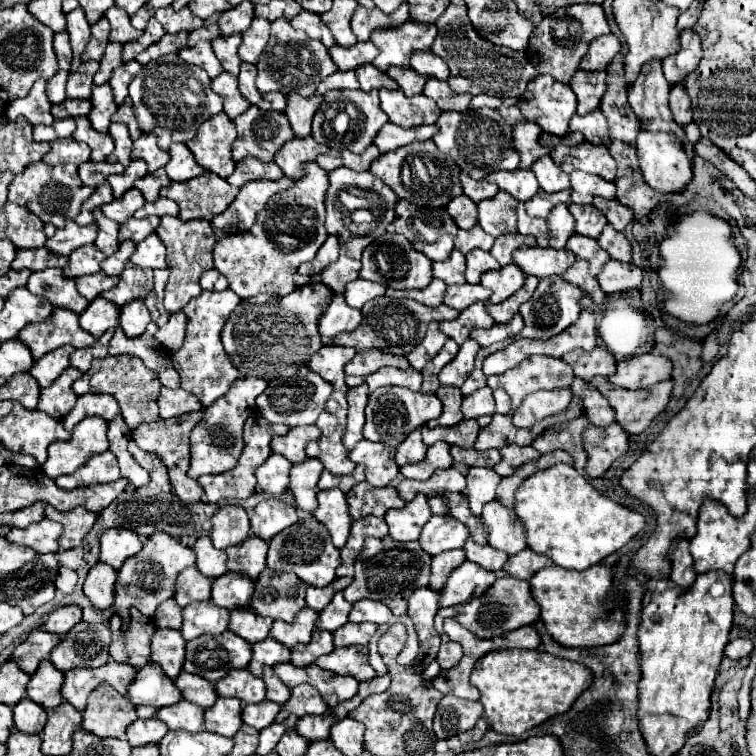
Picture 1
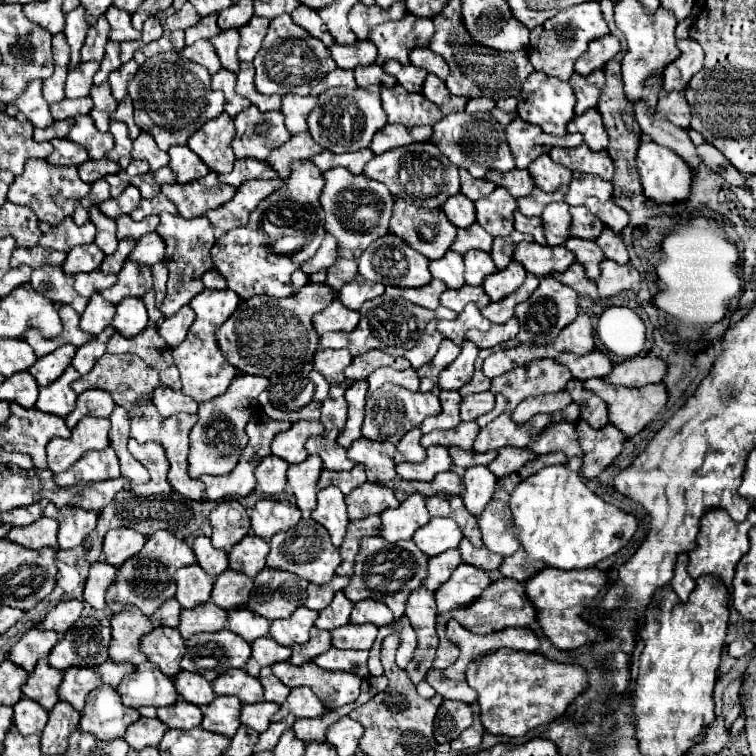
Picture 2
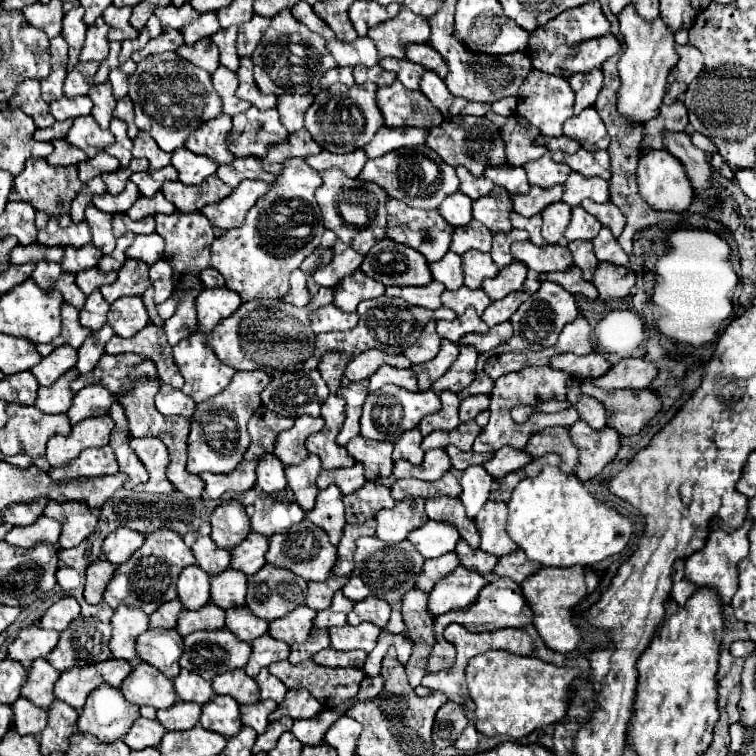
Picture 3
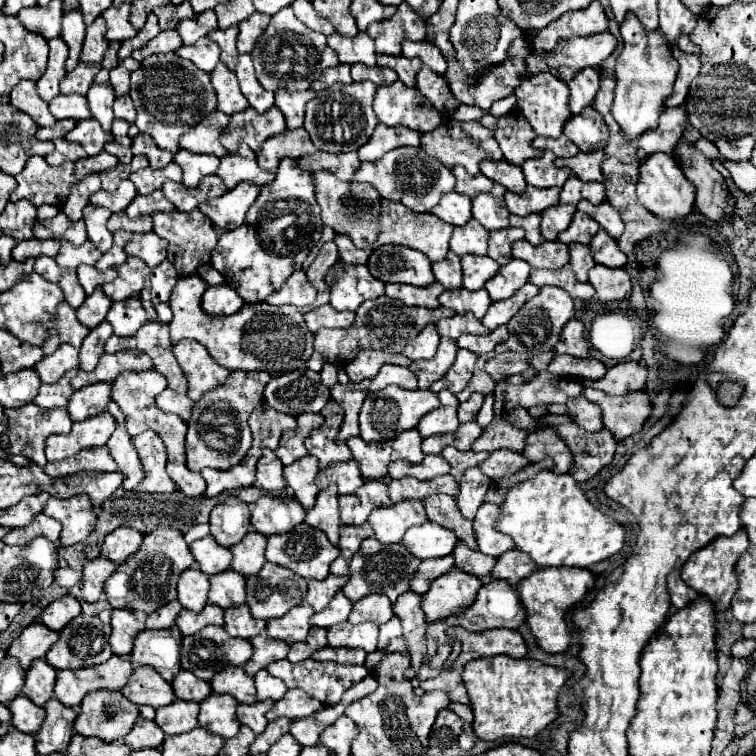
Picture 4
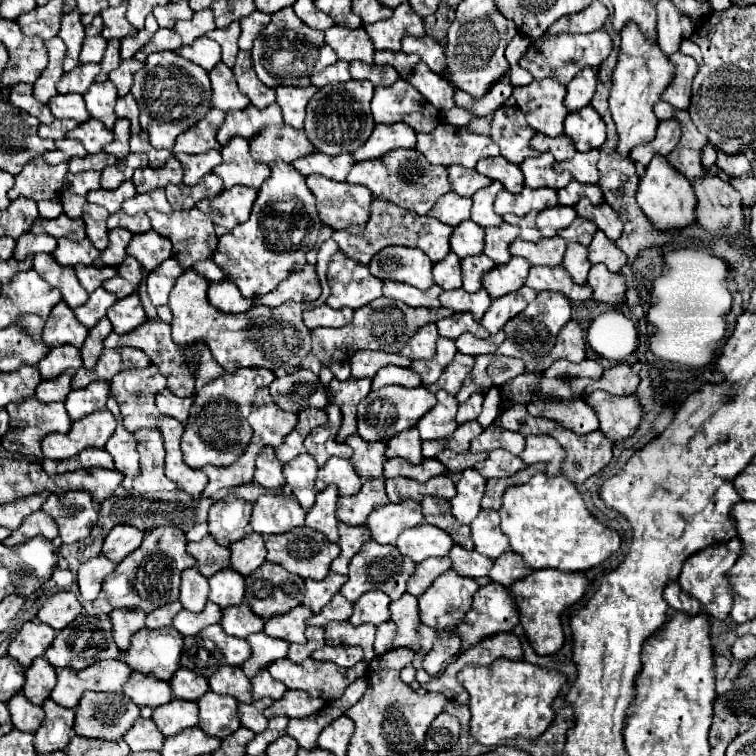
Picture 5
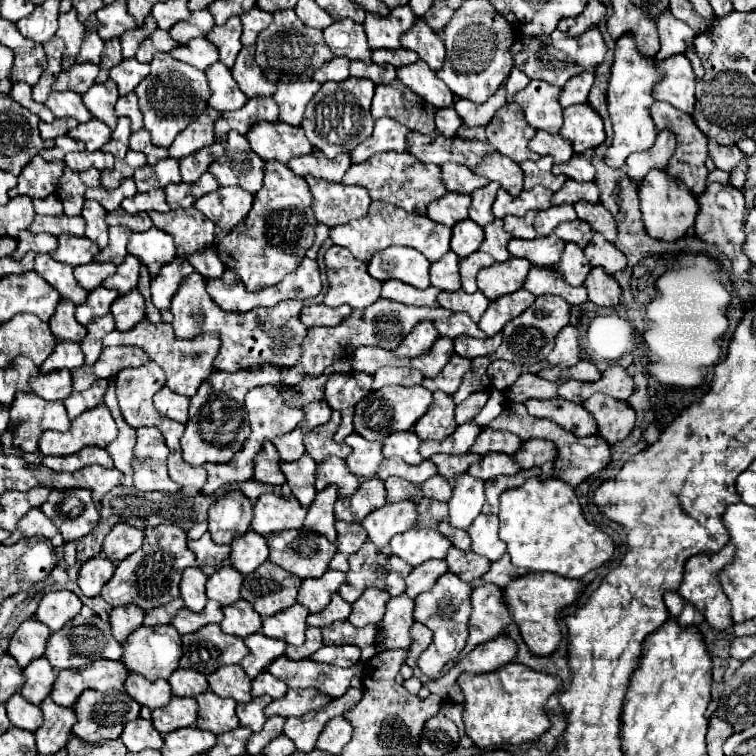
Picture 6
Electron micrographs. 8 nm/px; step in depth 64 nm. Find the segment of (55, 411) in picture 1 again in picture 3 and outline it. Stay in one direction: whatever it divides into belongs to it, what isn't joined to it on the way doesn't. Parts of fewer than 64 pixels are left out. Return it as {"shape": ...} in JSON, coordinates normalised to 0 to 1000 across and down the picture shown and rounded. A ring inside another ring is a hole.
{"shape":[[[101,487],[90,489],[85,497],[79,497],[69,511],[53,511],[50,513],[50,526],[48,526],[48,540],[53,540],[61,548],[85,548],[95,537],[98,519],[93,516],[93,505],[101,503],[106,492]]]}

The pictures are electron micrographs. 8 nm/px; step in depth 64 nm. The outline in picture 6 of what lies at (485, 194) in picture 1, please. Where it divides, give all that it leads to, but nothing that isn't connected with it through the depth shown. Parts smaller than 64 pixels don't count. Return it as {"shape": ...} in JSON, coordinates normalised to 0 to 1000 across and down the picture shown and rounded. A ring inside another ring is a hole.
{"shape":[[[587,217],[585,238],[587,238],[590,251],[608,254],[608,257],[622,257],[624,251],[646,243],[646,238],[640,238],[640,233],[630,233],[622,222],[614,222],[608,217]]]}

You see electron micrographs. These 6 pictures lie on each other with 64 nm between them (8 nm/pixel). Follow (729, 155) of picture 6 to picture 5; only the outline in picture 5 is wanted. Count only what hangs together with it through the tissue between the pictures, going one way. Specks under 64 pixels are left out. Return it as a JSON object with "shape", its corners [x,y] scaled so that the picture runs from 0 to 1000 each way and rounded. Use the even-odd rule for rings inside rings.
{"shape":[[[947,196],[947,204],[950,204],[947,220],[968,235],[981,235],[992,225],[992,214],[981,201],[974,201],[974,204],[963,206],[960,201],[952,201],[952,196]]]}

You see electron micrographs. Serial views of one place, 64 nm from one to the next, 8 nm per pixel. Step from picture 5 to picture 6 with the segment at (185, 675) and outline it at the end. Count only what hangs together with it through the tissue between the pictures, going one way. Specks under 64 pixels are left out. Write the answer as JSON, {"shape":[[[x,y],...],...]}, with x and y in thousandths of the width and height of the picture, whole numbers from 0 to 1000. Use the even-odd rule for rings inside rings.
{"shape":[[[235,884],[225,897],[222,897],[225,907],[228,907],[228,918],[233,921],[262,921],[267,915],[275,913],[275,902],[272,902],[272,894],[259,889],[259,886],[251,886],[251,884]]]}

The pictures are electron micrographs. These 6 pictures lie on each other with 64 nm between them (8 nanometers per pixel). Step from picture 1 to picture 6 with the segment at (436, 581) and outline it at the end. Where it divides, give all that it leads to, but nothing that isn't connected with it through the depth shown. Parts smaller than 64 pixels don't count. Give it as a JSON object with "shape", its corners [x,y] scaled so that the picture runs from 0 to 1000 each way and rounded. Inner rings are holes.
{"shape":[[[566,741],[566,743],[550,749],[550,751],[540,759],[537,783],[534,783],[534,786],[540,786],[542,791],[550,791],[553,786],[569,780],[587,757],[593,757],[590,741]]]}

